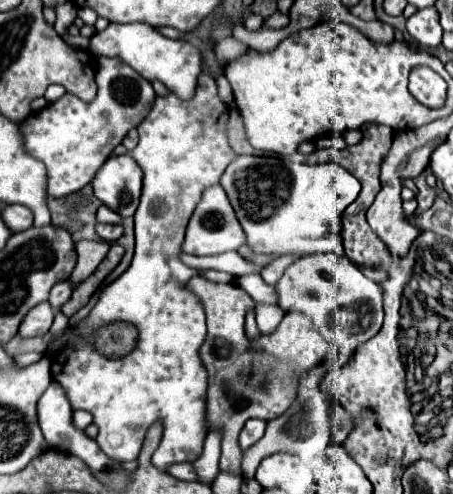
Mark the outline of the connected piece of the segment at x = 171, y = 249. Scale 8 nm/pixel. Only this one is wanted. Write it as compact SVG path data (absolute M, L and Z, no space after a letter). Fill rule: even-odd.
M200 75L196 95L190 101L182 101L176 95L168 97L156 97L156 103L152 105L148 117L138 125L138 145L130 155L144 171L144 187L142 187L142 199L138 205L138 211L134 215L136 223L136 251L130 267L126 273L122 273L116 281L112 281L108 287L102 289L98 303L90 311L88 317L80 319L76 323L78 341L74 345L66 345L54 353L48 355L50 359L50 371L52 379L62 385L72 409L82 409L94 415L94 423L98 427L98 445L102 451L112 457L114 461L134 461L140 455L144 435L148 427L156 421L162 425L162 441L158 449L152 455L152 465L166 471L170 463L192 463L202 453L202 443L206 437L204 427L204 413L206 413L206 369L198 357L198 347L202 345L206 337L206 323L204 323L204 309L202 301L190 293L186 287L192 277L198 277L200 273L196 269L186 267L180 259L180 245L186 229L186 221L190 219L190 213L194 211L202 191L208 185L216 185L228 163L234 159L234 151L228 145L226 139L226 119L228 109L220 101L216 93L214 77ZM124 321L132 323L138 329L138 343L136 347L120 357L120 359L108 359L96 351L92 343L86 339L92 337L92 333L108 323Z

